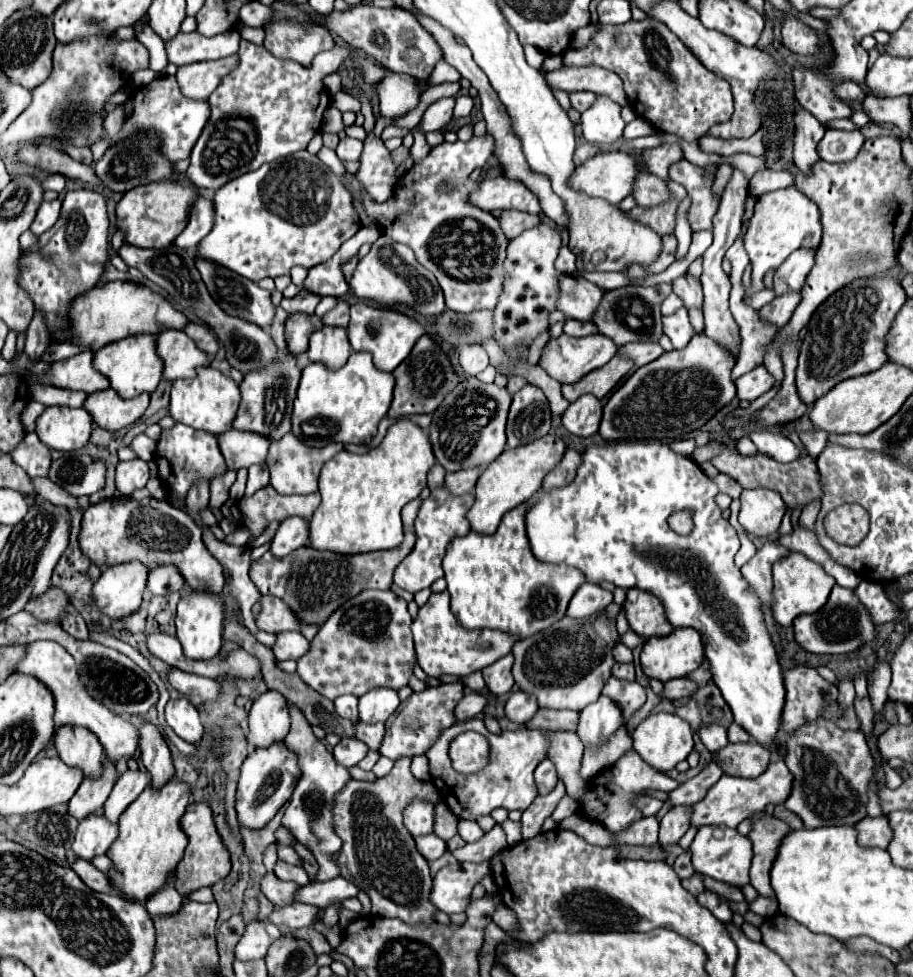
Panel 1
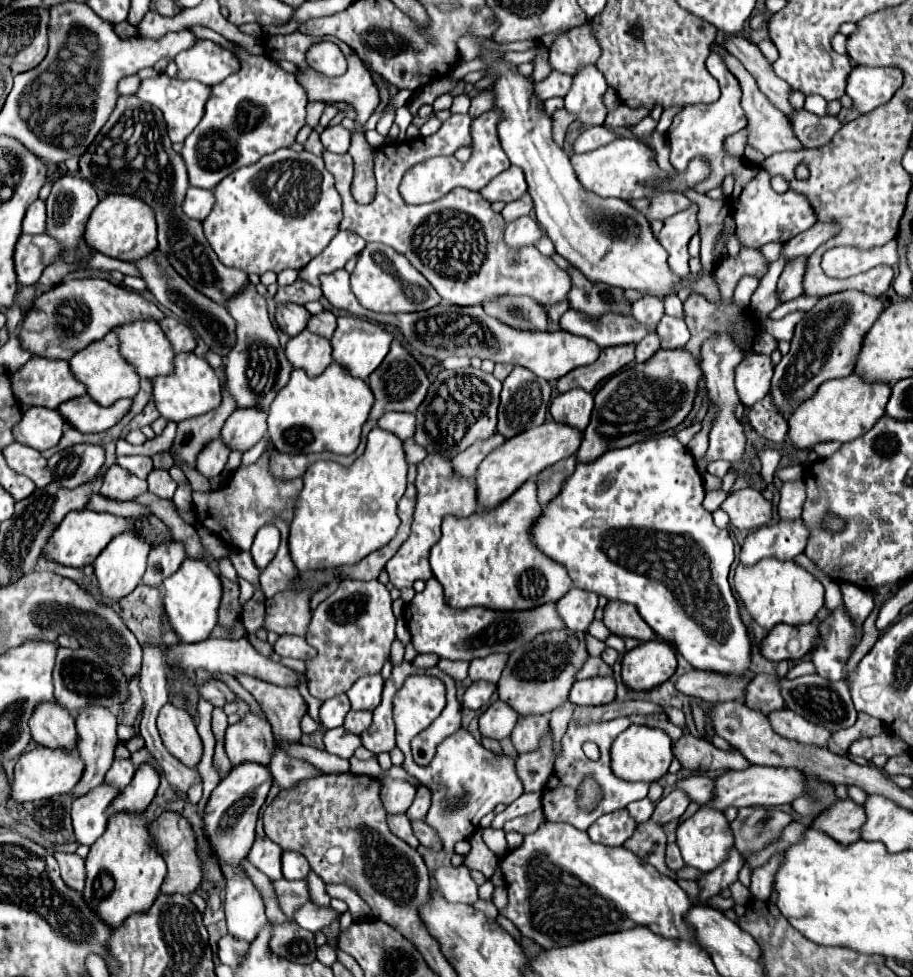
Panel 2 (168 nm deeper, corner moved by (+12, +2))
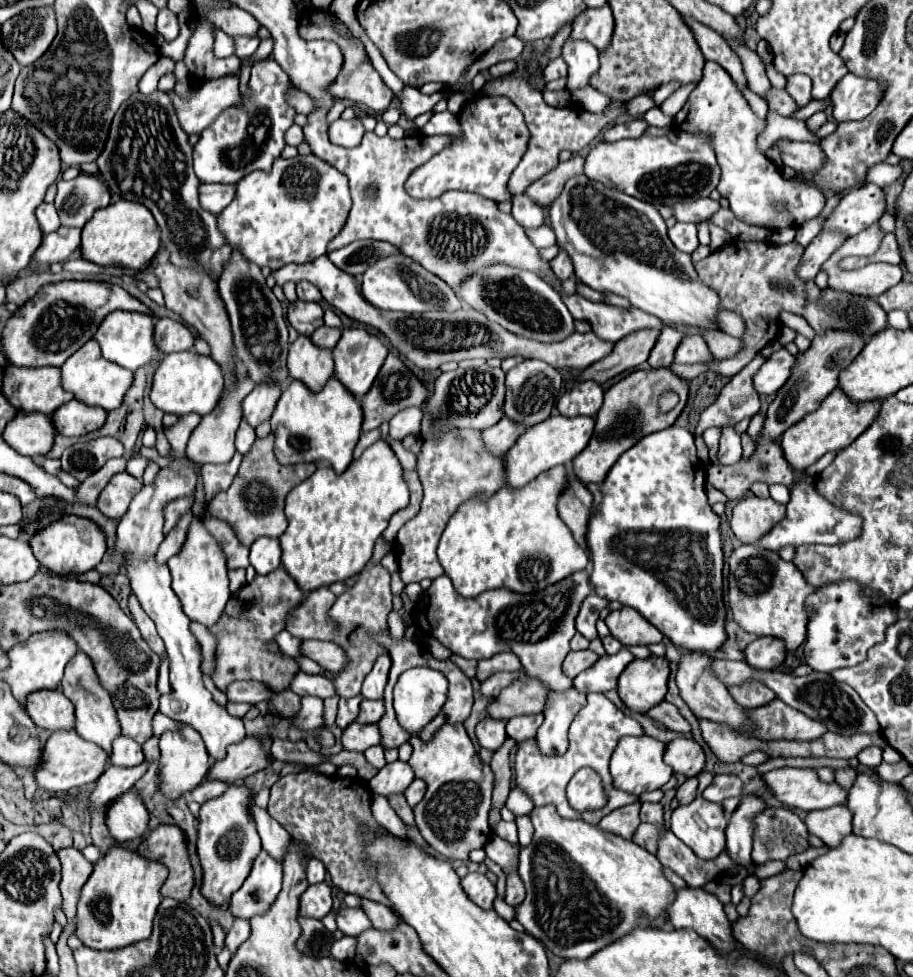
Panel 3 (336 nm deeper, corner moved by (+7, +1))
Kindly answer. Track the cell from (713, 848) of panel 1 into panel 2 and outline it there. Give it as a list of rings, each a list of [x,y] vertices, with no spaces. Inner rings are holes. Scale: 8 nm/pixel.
[[[699,807],[699,811],[693,817],[689,817],[677,827],[677,845],[681,849],[685,865],[691,865],[703,873],[717,869],[729,857],[733,843],[735,839],[733,839],[733,833],[725,815],[711,807]]]

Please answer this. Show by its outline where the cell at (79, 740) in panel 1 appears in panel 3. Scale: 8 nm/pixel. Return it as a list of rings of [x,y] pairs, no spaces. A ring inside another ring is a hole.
[[[36,690],[36,694],[28,694],[26,712],[42,730],[70,730],[74,728],[74,704],[56,690]]]

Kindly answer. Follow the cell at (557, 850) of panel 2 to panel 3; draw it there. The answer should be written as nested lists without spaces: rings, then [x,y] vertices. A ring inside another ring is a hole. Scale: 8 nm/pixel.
[[[534,806],[530,812],[534,824],[532,844],[520,850],[520,878],[526,884],[526,900],[516,908],[516,918],[526,932],[540,940],[550,952],[568,960],[586,960],[604,946],[626,936],[632,928],[644,926],[646,916],[666,916],[666,906],[674,900],[674,886],[662,876],[662,864],[632,840],[618,834],[606,834],[600,826],[580,820],[560,818],[554,806]]]

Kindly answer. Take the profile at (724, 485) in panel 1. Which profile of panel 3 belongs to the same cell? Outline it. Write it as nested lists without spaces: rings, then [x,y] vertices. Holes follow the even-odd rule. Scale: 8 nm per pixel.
[[[708,428],[708,430],[704,432],[704,440],[706,440],[708,448],[710,448],[710,456],[714,456],[714,454],[716,454],[716,450],[718,450],[718,440],[720,440],[720,428]]]

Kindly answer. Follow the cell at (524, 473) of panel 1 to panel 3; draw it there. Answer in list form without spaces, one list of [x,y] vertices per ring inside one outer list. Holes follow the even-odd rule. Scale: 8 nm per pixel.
[[[550,416],[544,422],[530,426],[518,440],[516,444],[506,452],[506,484],[508,486],[526,486],[530,480],[534,480],[538,474],[558,466],[558,464],[568,464],[578,456],[590,436],[594,432],[594,418],[592,416]]]

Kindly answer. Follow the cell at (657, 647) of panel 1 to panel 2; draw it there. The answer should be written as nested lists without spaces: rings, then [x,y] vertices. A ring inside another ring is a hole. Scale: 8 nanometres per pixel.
[[[651,639],[627,651],[623,657],[623,681],[631,689],[653,689],[677,669],[677,653],[671,643]]]

